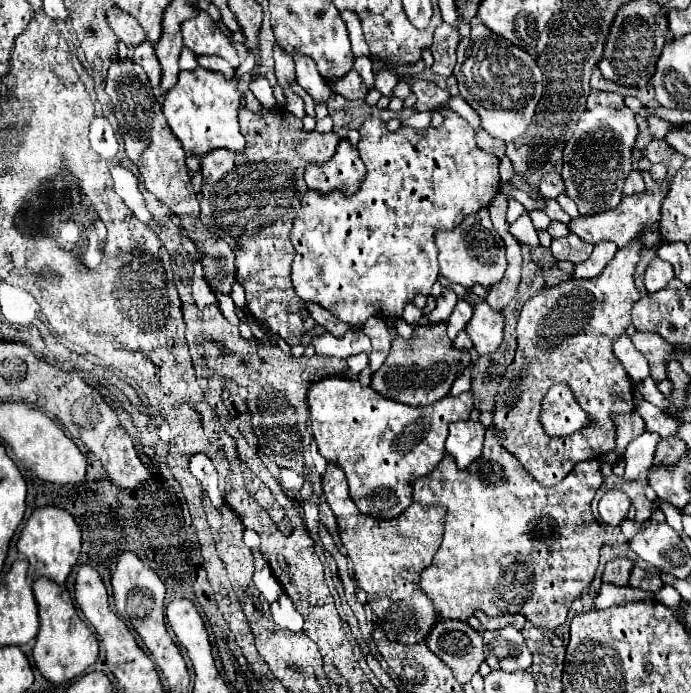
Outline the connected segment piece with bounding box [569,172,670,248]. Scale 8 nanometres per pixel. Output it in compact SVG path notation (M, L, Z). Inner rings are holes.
M641 172L647 190L644 193L635 196L623 197L617 208L591 214L591 216L579 216L569 222L569 230L577 234L583 242L597 244L597 242L615 242L621 246L629 244L637 234L643 232L643 246L653 246L659 242L657 236L657 220L659 220L659 208L665 198L665 192L669 191L669 181L666 179L662 183L656 183L651 180L649 172Z

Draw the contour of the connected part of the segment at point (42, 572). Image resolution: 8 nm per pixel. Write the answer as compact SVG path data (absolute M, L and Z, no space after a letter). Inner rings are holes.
M57 506L37 508L29 520L25 522L25 528L21 530L21 536L17 540L17 550L27 558L29 570L27 576L31 580L45 576L57 584L65 584L71 568L77 564L79 552L81 552L81 532L75 524L73 516Z

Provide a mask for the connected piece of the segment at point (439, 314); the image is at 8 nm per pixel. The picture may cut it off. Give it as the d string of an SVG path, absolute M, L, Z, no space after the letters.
M443 288L441 296L437 298L437 306L435 306L435 310L429 314L429 322L447 320L447 318L451 316L451 312L453 312L457 300L459 300L459 298L455 296L455 292L453 292L451 288Z

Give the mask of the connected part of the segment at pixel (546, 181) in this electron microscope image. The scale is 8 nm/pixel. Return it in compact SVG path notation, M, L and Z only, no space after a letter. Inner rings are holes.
M555 172L545 174L545 176L541 178L541 182L539 182L539 192L541 192L543 198L557 198L563 190L565 190L563 180L561 180L561 176L555 174Z

